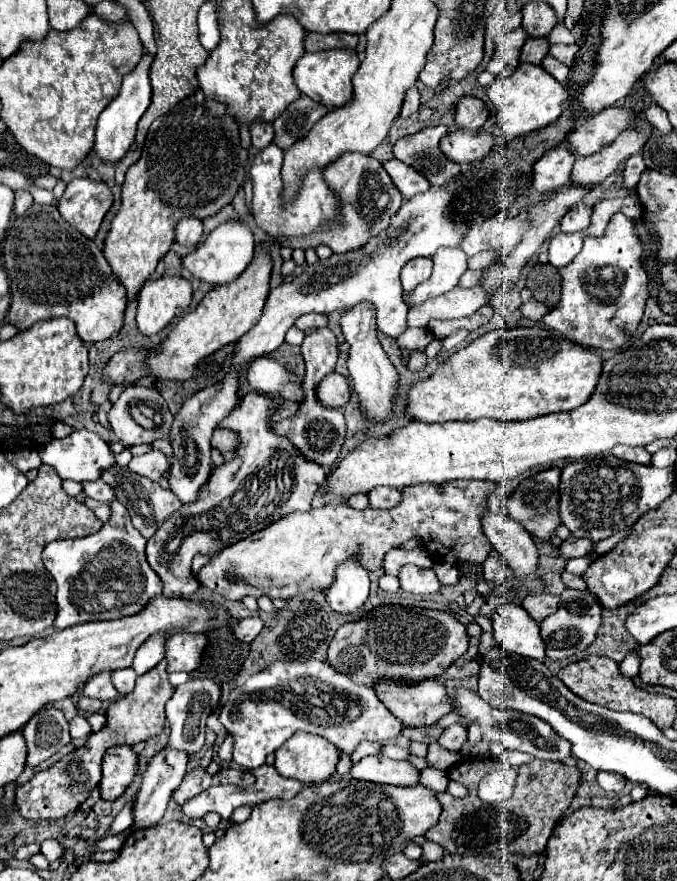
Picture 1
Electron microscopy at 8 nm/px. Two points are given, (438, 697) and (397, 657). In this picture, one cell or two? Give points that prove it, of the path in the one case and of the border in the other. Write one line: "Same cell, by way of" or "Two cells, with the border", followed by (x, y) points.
Two cells, with the border (374, 689), (374, 686), (377, 683), (381, 683), (381, 681), (391, 680), (395, 683), (414, 685), (422, 683), (424, 680), (436, 679)

